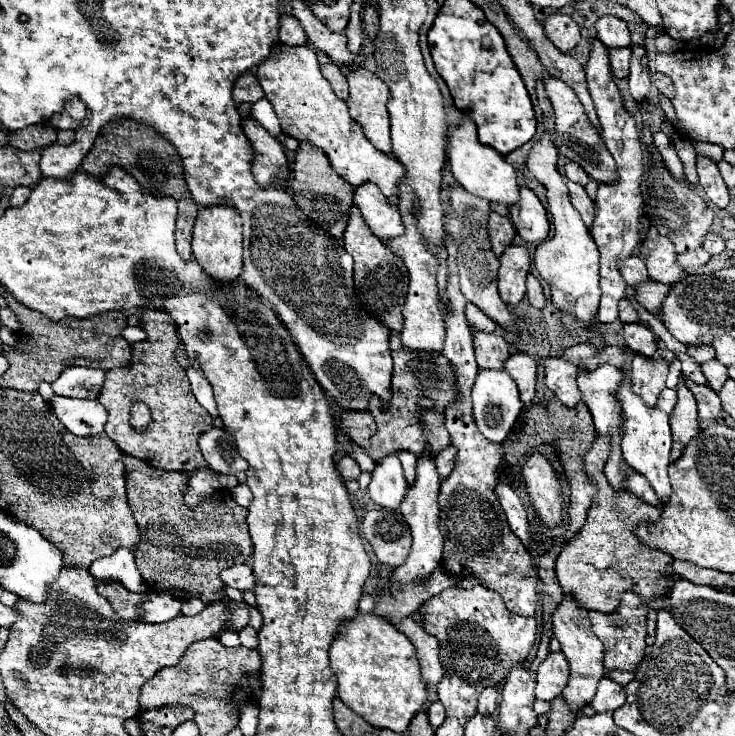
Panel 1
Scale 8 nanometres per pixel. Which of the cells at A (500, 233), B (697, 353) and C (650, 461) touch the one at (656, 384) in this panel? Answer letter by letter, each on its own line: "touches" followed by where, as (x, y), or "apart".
A: apart
B: apart
C: touches (638, 395)

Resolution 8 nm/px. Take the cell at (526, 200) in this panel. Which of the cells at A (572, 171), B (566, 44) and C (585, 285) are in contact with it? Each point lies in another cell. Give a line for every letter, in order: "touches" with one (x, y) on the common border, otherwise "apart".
A: apart
B: apart
C: touches (542, 241)

